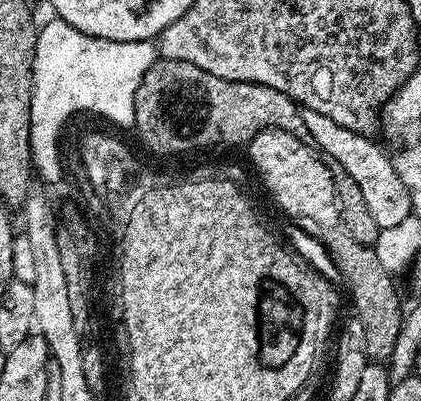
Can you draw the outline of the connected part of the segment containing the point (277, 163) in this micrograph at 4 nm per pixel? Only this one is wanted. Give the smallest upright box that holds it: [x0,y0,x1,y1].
[248,129,404,363]

